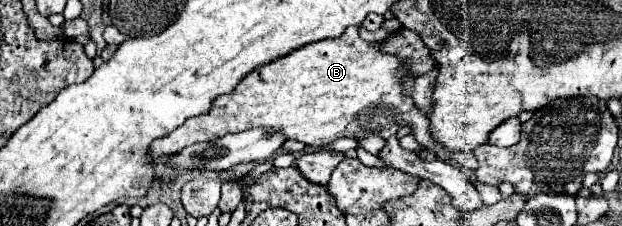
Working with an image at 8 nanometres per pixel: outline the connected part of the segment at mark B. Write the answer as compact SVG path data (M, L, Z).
M349 26L342 37L306 45L306 49L290 53L290 57L282 57L282 61L274 61L274 65L250 73L250 77L240 81L234 93L222 95L214 101L214 111L194 117L170 135L154 141L150 157L158 159L160 155L172 155L188 145L214 141L226 133L240 133L252 127L268 127L274 131L284 129L288 139L320 147L330 145L340 137L362 139L368 133L388 139L400 127L410 125L422 147L442 159L454 157L454 161L467 163L475 171L478 163L474 153L448 153L436 145L428 131L430 123L426 115L414 105L412 97L404 95L404 79L406 69L400 57L380 51L376 43L368 43L360 37L358 27Z

